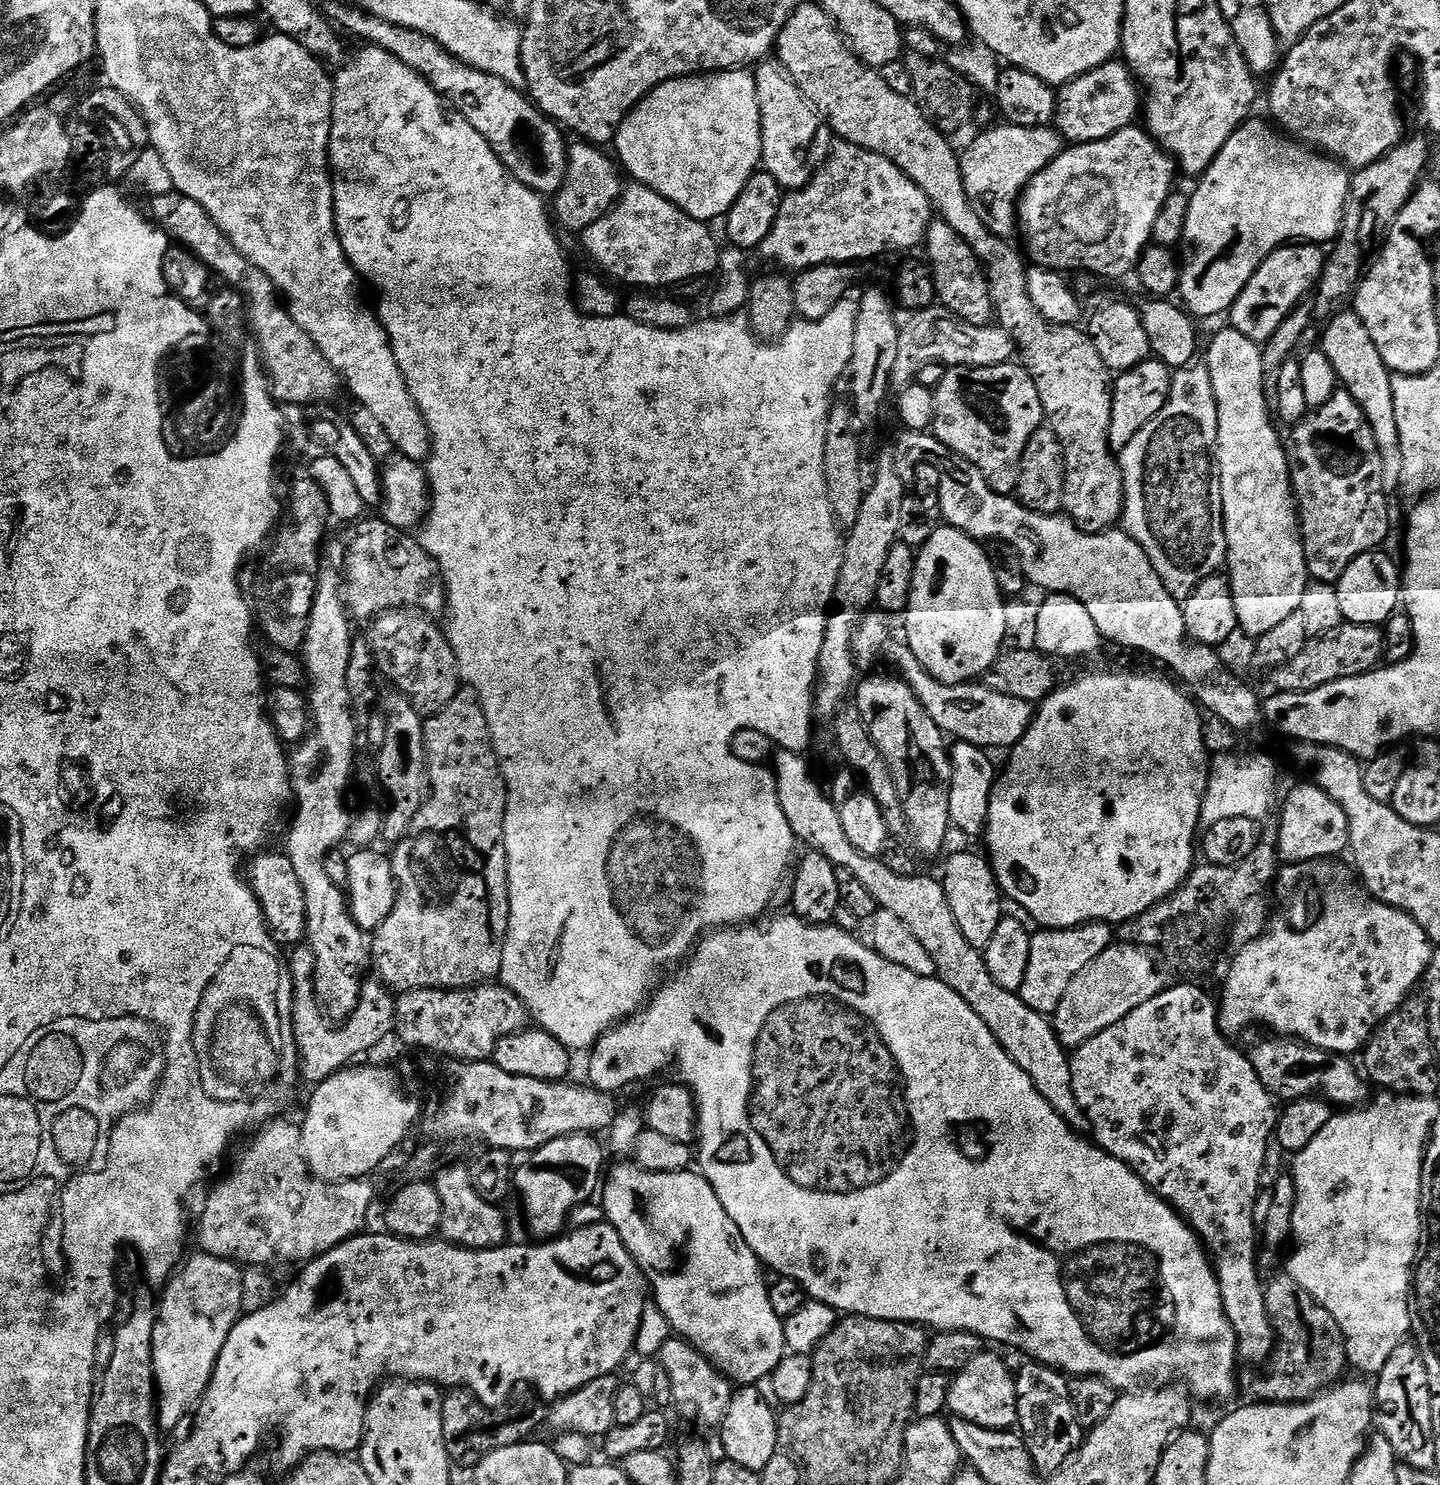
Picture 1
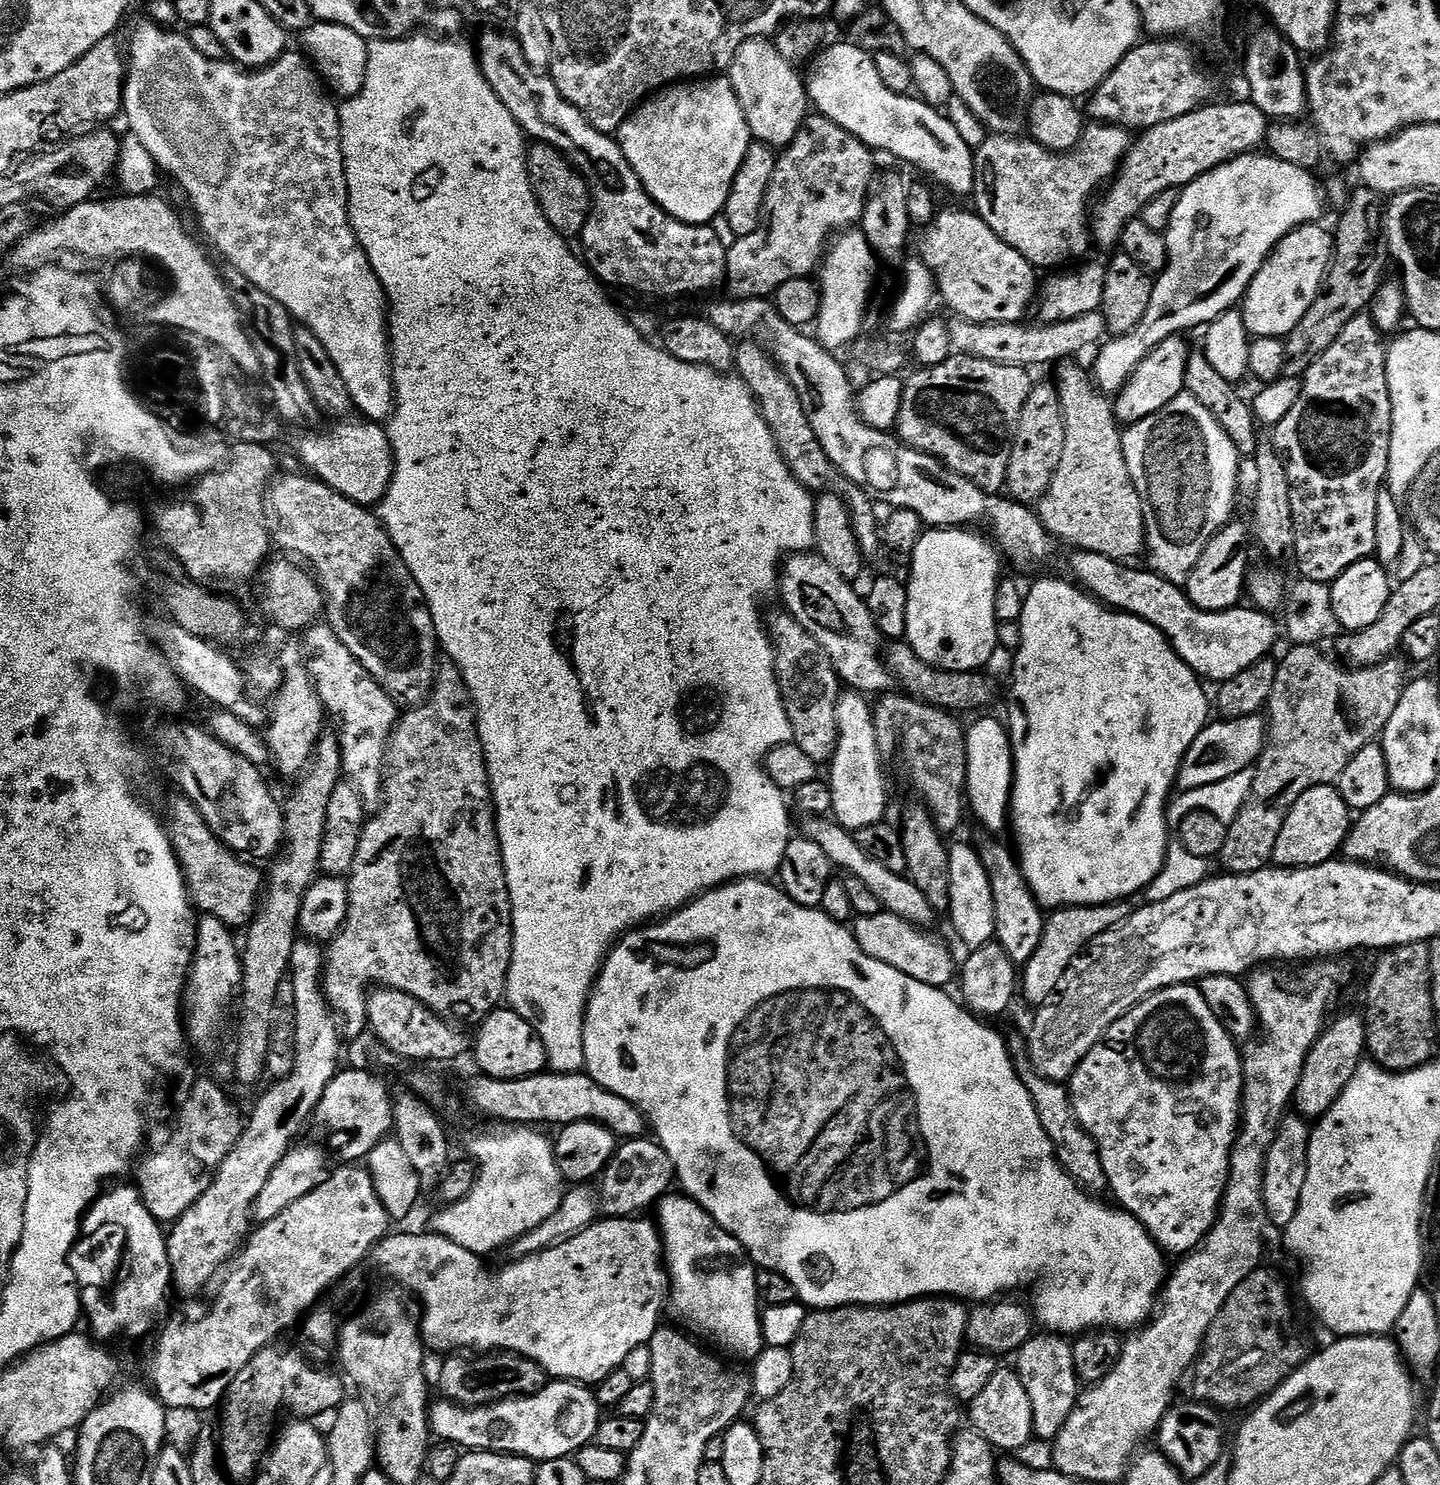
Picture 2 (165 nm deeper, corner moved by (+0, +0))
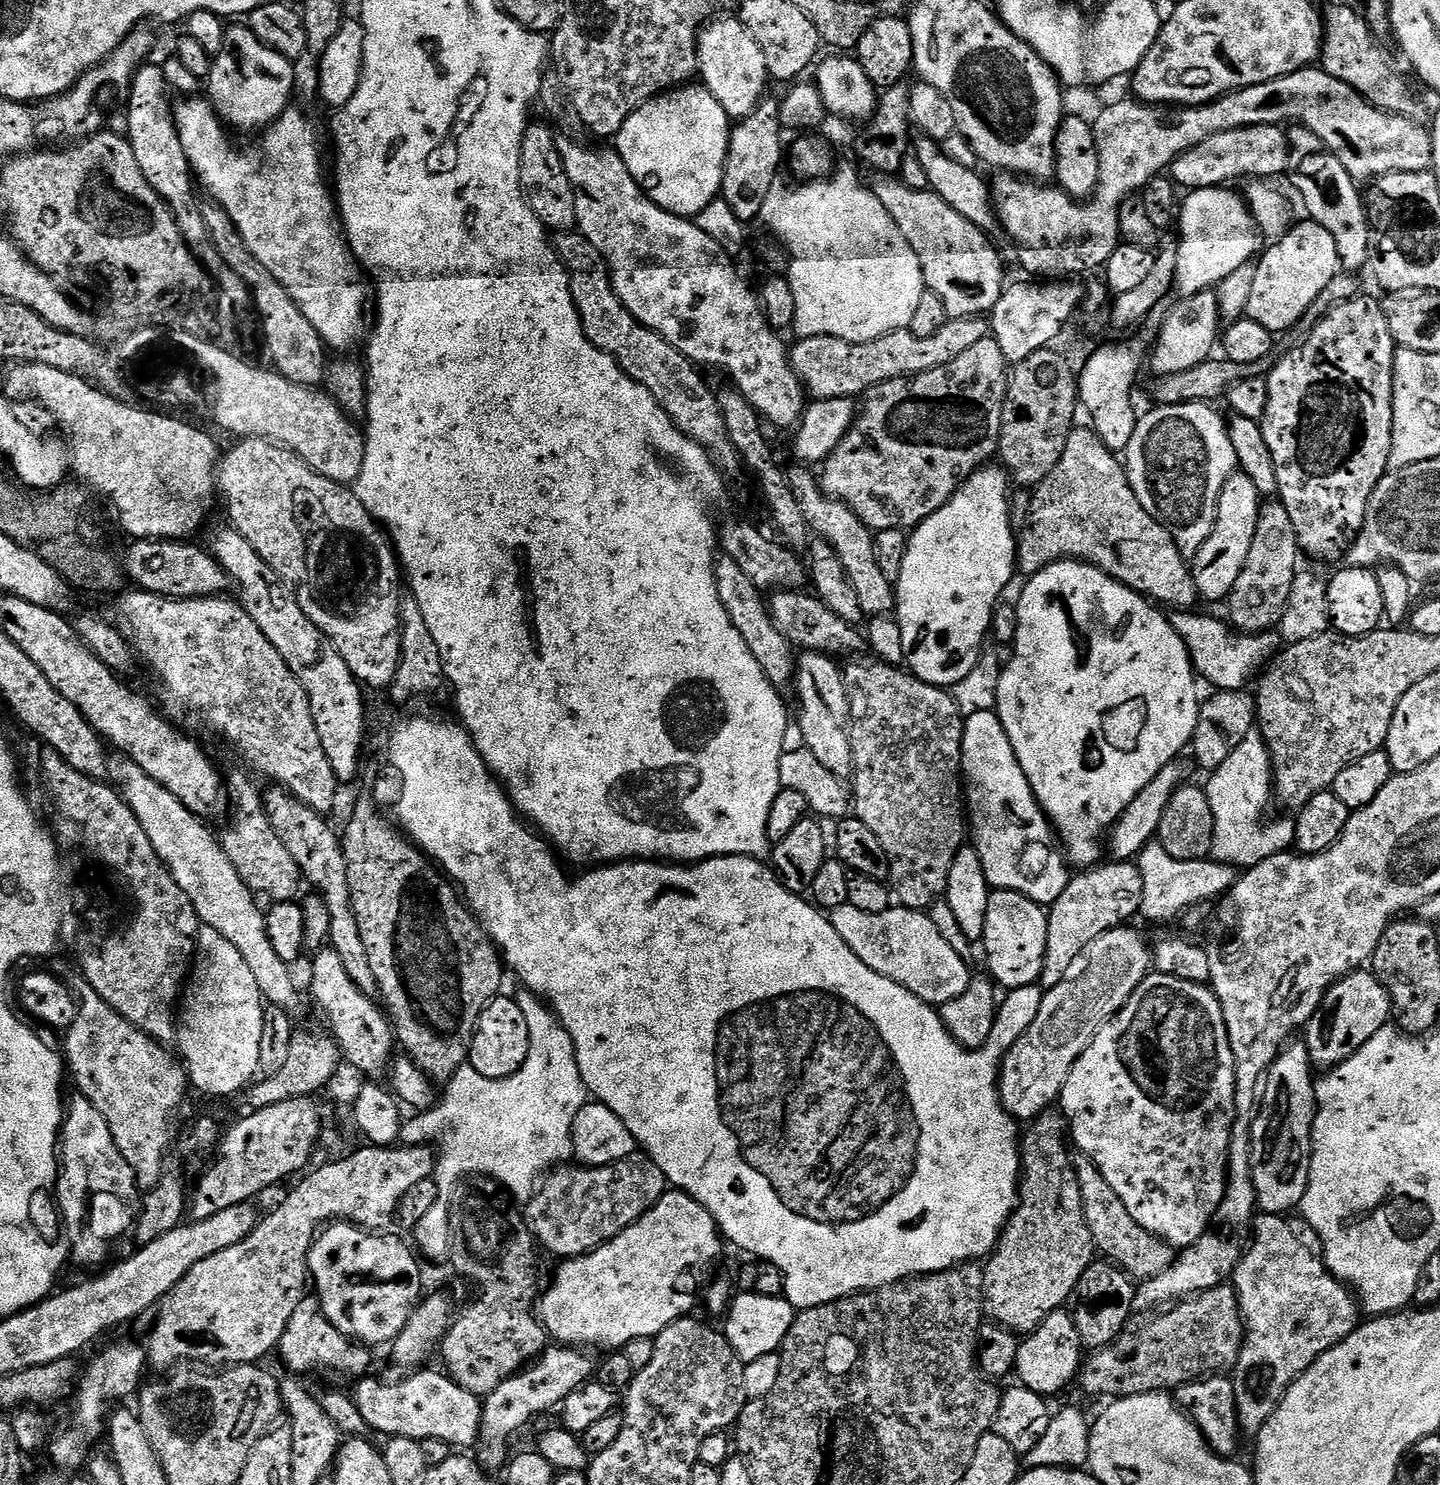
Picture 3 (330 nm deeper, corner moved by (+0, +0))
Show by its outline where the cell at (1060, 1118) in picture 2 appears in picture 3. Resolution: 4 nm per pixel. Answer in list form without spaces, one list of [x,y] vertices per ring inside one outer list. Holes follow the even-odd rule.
[[[1073,1155],[1072,1164],[1076,1168],[1078,1186],[1082,1190],[1082,1206],[1086,1214],[1086,1222],[1090,1226],[1092,1241],[1096,1243],[1097,1249],[1111,1263],[1119,1266],[1129,1276],[1140,1282],[1162,1274],[1162,1270],[1171,1266],[1174,1249],[1154,1234],[1142,1230],[1142,1226],[1138,1226],[1138,1222],[1134,1222],[1134,1218],[1130,1218],[1130,1210],[1126,1210],[1126,1206],[1122,1206],[1122,1198],[1118,1198],[1118,1194],[1114,1194],[1110,1182],[1106,1182],[1106,1178],[1102,1178],[1098,1166],[1094,1166],[1094,1162],[1089,1156]]]

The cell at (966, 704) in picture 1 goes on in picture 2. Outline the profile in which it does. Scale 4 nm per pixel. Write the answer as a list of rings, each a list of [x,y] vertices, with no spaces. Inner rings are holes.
[[[792,554],[783,561],[778,581],[778,596],[784,599],[783,607],[799,622],[802,630],[809,632],[818,642],[818,646],[826,650],[834,670],[851,691],[861,694],[884,694],[891,689],[888,687],[894,684],[894,677],[887,666],[882,646],[880,650],[882,637],[868,609],[867,599],[861,593],[859,596],[852,588],[855,587],[850,581],[842,578],[842,574],[838,574],[838,570],[834,570],[834,566],[830,566],[830,562],[826,562],[821,556]]]

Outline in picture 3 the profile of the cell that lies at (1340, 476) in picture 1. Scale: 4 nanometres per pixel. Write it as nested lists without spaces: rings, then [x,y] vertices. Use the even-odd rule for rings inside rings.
[[[1361,294],[1355,300],[1346,300],[1329,310],[1316,323],[1312,331],[1303,337],[1304,345],[1288,353],[1273,365],[1268,373],[1268,409],[1262,421],[1266,446],[1270,446],[1270,454],[1274,458],[1274,466],[1278,474],[1279,499],[1289,511],[1294,522],[1294,534],[1298,534],[1298,542],[1305,553],[1317,556],[1320,560],[1341,560],[1351,551],[1356,543],[1366,518],[1368,517],[1368,503],[1380,479],[1390,471],[1392,464],[1392,435],[1394,434],[1394,406],[1392,405],[1392,367],[1396,361],[1398,346],[1390,334],[1390,326],[1386,322],[1384,305],[1378,299],[1371,300],[1367,294]]]

